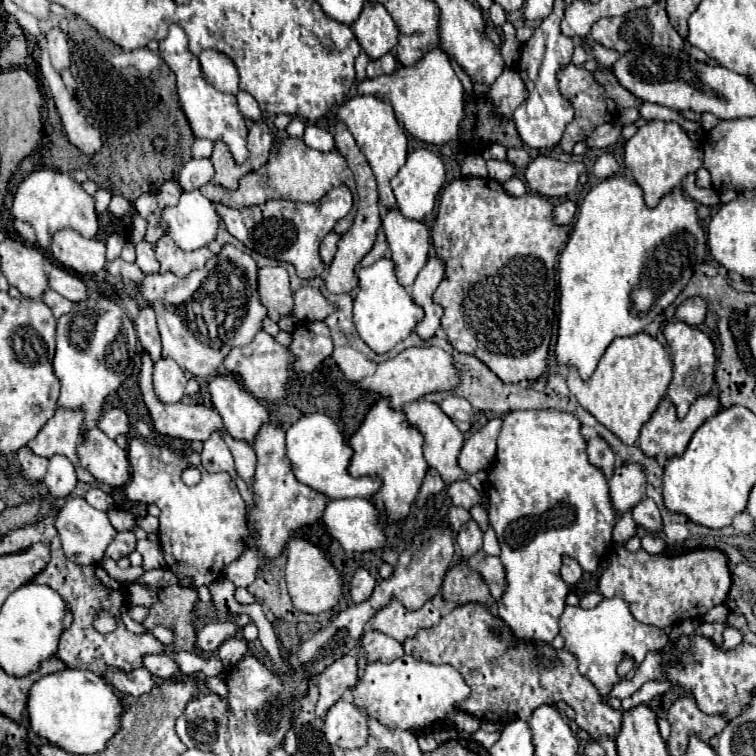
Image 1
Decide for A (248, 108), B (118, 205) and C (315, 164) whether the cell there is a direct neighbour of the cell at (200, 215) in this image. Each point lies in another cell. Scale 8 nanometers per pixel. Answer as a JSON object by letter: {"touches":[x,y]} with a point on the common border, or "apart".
{"A":"apart","B":"apart","C":{"touches":[206,197]}}

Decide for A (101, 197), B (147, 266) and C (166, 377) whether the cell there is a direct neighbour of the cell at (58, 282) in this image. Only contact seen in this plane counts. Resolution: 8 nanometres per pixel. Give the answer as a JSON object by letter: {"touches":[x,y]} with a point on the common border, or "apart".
{"A":"apart","B":"apart","C":"apart"}

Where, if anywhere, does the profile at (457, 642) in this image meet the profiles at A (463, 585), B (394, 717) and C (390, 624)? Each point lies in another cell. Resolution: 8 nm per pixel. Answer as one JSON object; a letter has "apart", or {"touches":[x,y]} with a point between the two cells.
{"A":{"touches":[475,602]},"B":{"touches":[452,667]},"C":{"touches":[422,628]}}

